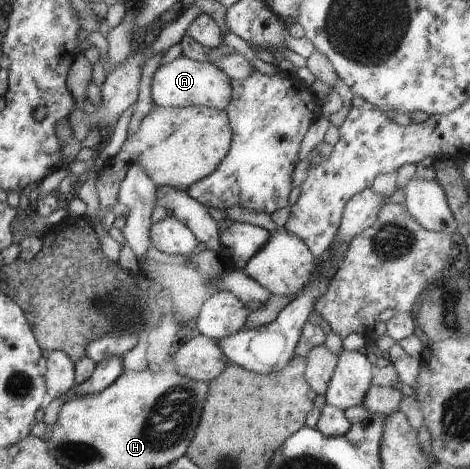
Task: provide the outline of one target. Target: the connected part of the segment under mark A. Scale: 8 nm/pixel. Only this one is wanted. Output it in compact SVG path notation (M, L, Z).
M180 56L167 64L160 64L150 84L151 102L156 107L200 107L224 110L230 101L230 78L210 62L196 62Z

